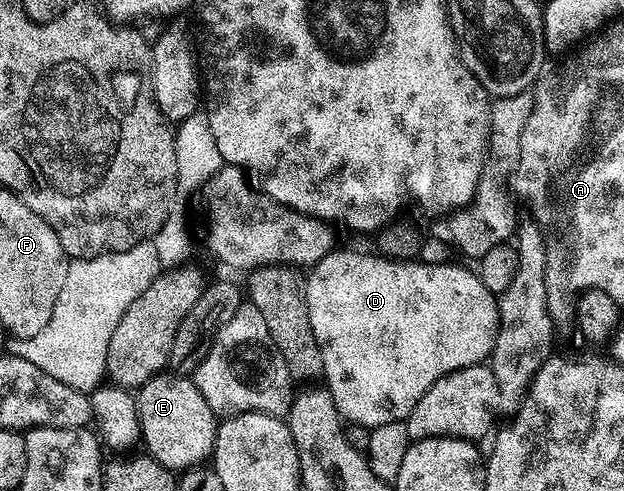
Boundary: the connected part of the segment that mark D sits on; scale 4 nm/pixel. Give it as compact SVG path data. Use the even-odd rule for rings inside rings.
M334 250L327 253L319 263L312 265L311 274L306 275L305 285L307 286L307 314L311 322L311 330L323 354L324 387L328 388L330 394L333 395L333 404L337 407L337 413L350 425L358 424L372 430L383 426L384 423L399 423L408 420L411 410L415 410L415 402L419 402L419 398L423 398L423 394L427 394L427 390L431 390L431 386L439 378L460 368L469 368L473 364L488 361L495 346L499 314L497 313L498 297L483 286L481 277L472 267L471 269L460 268L454 262L427 265L420 262L390 261L372 251L369 252Z

